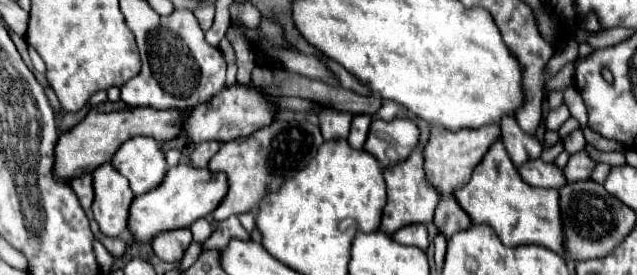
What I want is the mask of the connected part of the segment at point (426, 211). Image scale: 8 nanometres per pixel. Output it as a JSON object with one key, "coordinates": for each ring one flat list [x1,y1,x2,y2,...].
{"coordinates":[[415,150,413,156,407,158,403,164,385,168,383,174,387,174,387,204,381,214,379,232,391,236,407,224,429,224,433,220,433,212,435,212,435,206,441,196,437,190,433,190,429,184,425,184,421,150]]}

